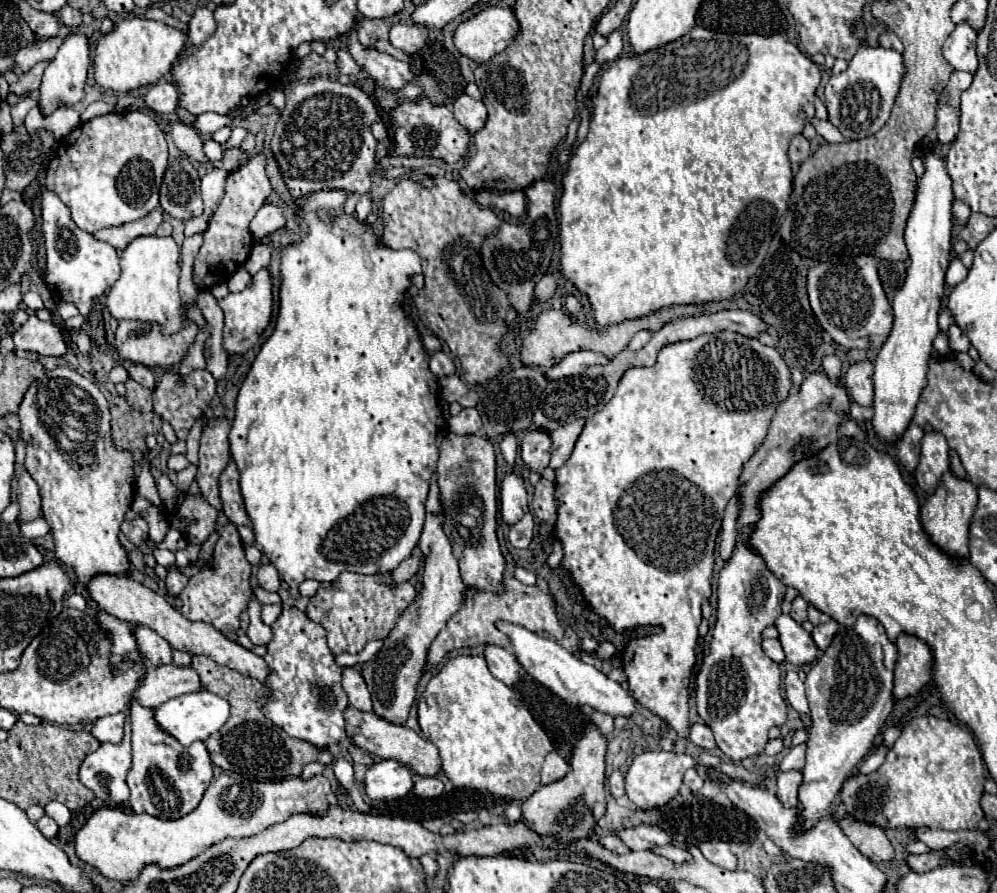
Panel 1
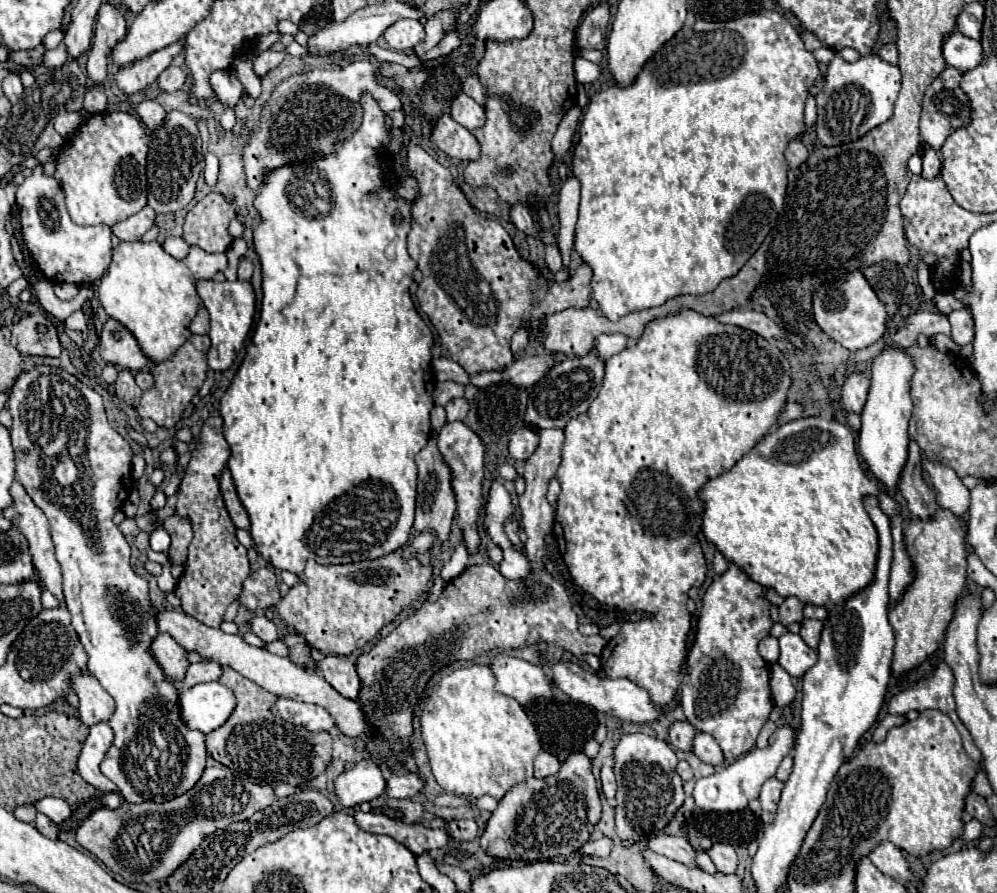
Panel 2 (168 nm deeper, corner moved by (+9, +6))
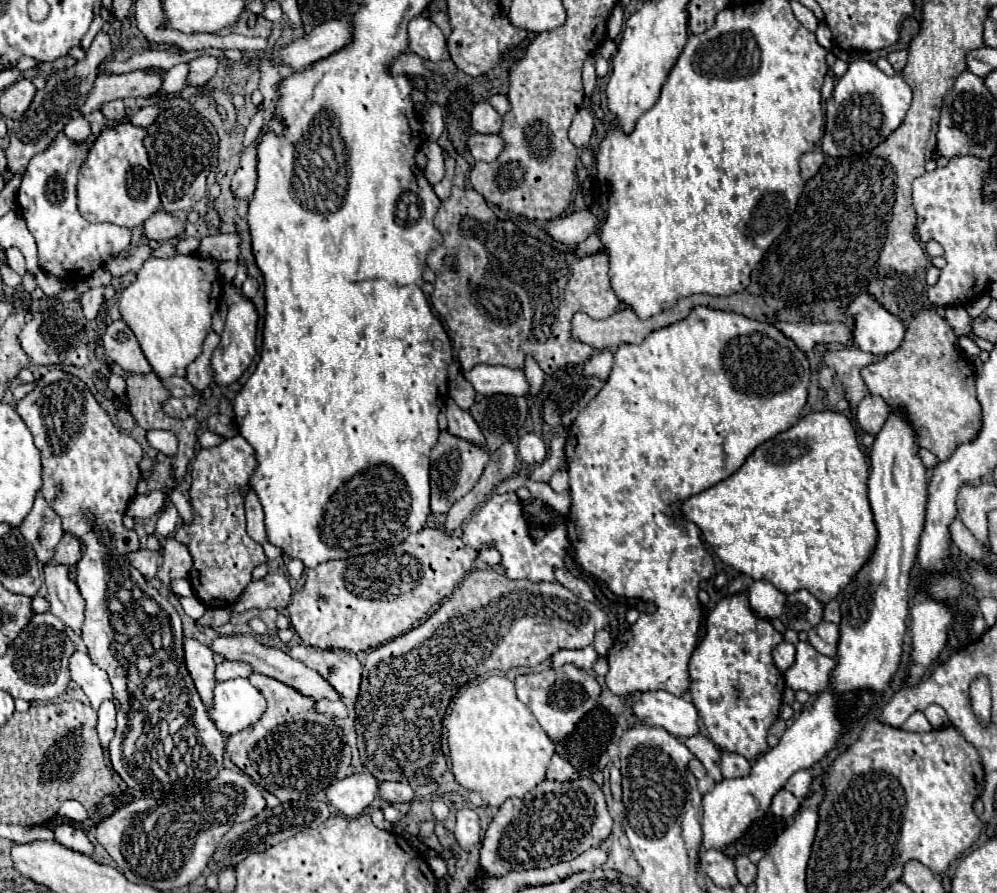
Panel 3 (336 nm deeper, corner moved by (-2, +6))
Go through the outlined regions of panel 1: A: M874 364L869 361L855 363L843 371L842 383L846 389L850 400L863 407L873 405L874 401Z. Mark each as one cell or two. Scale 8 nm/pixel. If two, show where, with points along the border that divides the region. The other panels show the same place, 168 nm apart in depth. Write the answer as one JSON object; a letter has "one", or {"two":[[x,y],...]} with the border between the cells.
{"A":"one"}

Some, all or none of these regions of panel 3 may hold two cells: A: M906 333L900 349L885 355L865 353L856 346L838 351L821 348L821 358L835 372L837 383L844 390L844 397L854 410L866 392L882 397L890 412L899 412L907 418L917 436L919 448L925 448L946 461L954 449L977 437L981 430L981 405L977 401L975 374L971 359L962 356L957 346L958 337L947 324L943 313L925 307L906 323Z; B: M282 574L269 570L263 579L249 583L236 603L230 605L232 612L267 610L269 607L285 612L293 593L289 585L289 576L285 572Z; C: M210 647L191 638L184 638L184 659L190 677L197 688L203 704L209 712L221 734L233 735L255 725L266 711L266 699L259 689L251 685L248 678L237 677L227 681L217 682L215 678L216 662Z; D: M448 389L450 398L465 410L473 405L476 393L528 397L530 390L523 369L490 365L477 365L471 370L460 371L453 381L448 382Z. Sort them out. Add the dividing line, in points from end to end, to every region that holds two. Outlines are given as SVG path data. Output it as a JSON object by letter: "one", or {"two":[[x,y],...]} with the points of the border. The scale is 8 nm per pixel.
{"A":{"two":[[880,358],[865,365],[859,371],[867,391]]},"B":"one","C":{"two":[[218,682],[213,689],[213,704],[207,709]]},"D":{"two":[[461,371],[469,382],[476,392]]}}

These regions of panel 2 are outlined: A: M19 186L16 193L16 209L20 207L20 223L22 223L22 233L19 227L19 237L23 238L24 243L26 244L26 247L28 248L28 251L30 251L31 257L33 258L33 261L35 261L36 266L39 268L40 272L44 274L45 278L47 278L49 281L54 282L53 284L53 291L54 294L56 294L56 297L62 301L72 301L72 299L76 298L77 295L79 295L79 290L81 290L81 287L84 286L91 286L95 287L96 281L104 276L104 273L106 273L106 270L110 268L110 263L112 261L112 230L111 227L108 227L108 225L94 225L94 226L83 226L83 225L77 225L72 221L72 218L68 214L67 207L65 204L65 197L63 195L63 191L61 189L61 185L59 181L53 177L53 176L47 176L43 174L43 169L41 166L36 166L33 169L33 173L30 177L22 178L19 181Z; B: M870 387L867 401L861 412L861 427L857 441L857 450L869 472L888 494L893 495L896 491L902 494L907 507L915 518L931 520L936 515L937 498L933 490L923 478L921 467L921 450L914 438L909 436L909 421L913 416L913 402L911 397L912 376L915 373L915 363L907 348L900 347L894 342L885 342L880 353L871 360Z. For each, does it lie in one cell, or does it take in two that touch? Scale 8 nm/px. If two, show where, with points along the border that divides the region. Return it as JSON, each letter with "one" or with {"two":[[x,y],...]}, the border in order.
{"A":{"two":[[54,283],[67,282],[73,284],[78,290]]},"B":{"two":[[910,437],[907,444],[907,456],[899,475],[898,490]]}}

